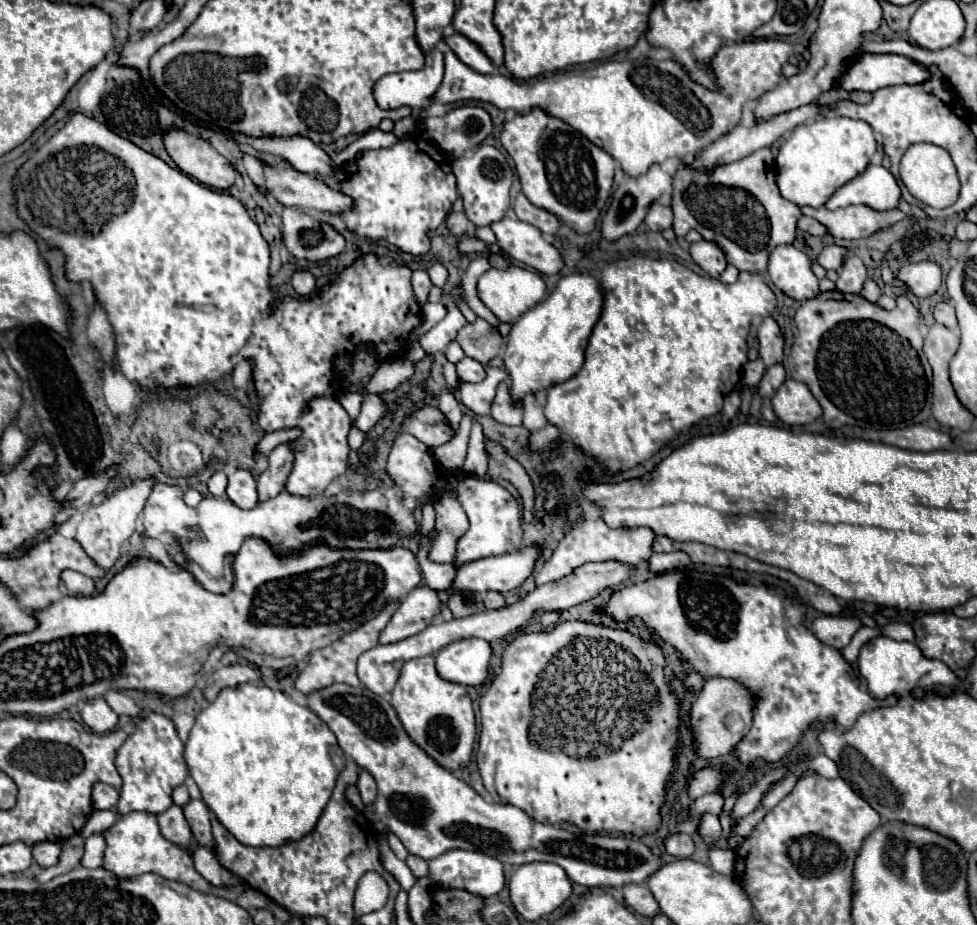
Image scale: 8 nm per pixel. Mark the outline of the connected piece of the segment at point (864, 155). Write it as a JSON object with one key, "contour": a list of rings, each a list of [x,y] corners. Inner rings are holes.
{"contour":[[[822,117],[810,123],[802,123],[784,141],[776,157],[776,183],[780,195],[798,207],[822,207],[826,199],[830,199],[830,195],[842,187],[842,183],[848,183],[854,179],[854,175],[860,175],[868,167],[874,153],[876,139],[872,127],[866,121],[848,117]]]}

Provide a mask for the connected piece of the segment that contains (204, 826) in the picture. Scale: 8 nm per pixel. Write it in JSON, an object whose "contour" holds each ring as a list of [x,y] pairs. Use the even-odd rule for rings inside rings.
{"contour":[[[192,799],[184,807],[184,817],[192,829],[192,835],[198,845],[204,847],[214,847],[214,837],[212,837],[212,827],[210,827],[210,809],[206,807],[204,801]]]}

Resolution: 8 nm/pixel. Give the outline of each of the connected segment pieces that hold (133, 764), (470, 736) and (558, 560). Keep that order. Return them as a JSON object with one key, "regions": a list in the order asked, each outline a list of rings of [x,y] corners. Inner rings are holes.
{"regions":[[[[146,713],[138,717],[134,723],[134,731],[118,749],[114,761],[124,781],[116,813],[118,815],[128,815],[132,811],[148,811],[154,815],[164,813],[172,805],[172,791],[178,785],[182,785],[188,775],[182,753],[184,753],[184,743],[180,741],[170,717],[162,713]]],[[[434,655],[410,659],[402,665],[398,683],[392,689],[390,705],[394,707],[408,737],[440,767],[448,771],[460,771],[470,765],[476,741],[476,717],[472,701],[464,685],[446,681],[438,675]]],[[[602,517],[598,519],[586,519],[578,525],[574,525],[566,537],[560,541],[560,545],[554,549],[552,557],[548,561],[542,563],[542,567],[534,573],[536,585],[544,585],[550,581],[558,581],[566,575],[570,575],[576,567],[584,565],[584,563],[592,563],[592,561],[620,561],[626,565],[636,565],[640,561],[650,559],[652,551],[650,551],[650,543],[654,539],[654,533],[648,527],[640,527],[640,529],[628,529],[628,527],[618,527],[618,529],[610,529],[606,523],[602,523]]]]}

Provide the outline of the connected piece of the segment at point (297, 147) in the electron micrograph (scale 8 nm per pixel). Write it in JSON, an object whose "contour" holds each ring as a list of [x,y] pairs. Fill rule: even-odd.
{"contour":[[[234,135],[234,141],[238,145],[252,145],[258,153],[274,155],[286,159],[296,171],[300,173],[318,173],[318,175],[332,175],[334,163],[326,155],[322,147],[318,147],[314,141],[306,137],[290,137],[290,139],[250,139],[244,135]]]}

